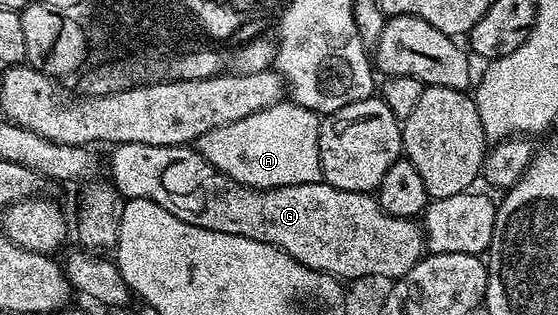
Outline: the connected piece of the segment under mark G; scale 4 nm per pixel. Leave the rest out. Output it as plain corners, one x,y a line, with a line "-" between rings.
127,143
116,146
109,157
108,176
122,198
138,197
159,203
163,211
171,211
175,219
219,231
227,235
243,235
279,247
289,257
320,273
330,273
338,279
377,276
396,279
407,275
426,252
425,234
416,220
387,215
373,193
343,191
321,181
306,185
288,185
278,189
253,189
231,179
216,169
196,148
184,145
148,145

